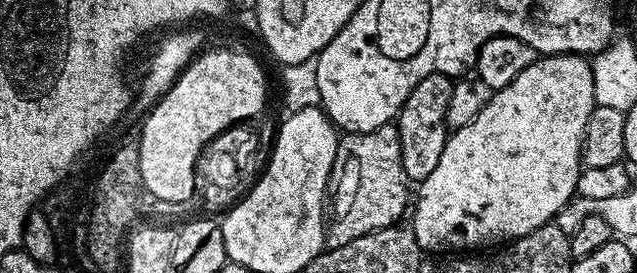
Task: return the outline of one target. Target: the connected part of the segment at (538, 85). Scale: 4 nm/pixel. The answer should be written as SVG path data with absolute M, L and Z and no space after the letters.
M563 52L557 56L541 55L533 64L526 66L526 70L522 70L522 74L518 74L518 78L514 78L514 82L510 82L510 86L495 89L490 102L482 110L482 114L478 114L478 118L474 118L474 122L455 129L449 135L446 146L442 150L442 158L438 158L438 166L434 166L434 171L419 185L420 197L417 200L415 197L410 226L414 230L420 249L425 253L432 252L428 254L444 254L447 253L444 252L447 248L468 247L464 249L480 250L483 249L480 248L483 244L496 246L501 242L511 242L518 239L519 236L530 234L536 228L542 227L543 224L555 221L558 210L562 210L562 206L566 206L569 200L577 195L576 187L582 171L584 131L586 122L593 110L596 109L596 105L592 65L585 57L578 56L575 52Z

